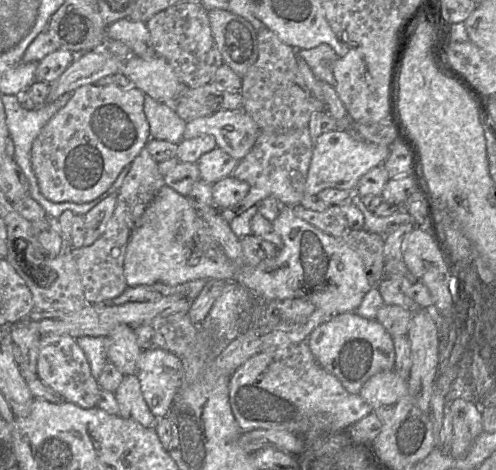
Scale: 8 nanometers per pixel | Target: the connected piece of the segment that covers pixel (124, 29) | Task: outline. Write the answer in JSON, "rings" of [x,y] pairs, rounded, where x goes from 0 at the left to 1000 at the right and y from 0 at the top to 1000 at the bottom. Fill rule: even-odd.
{"rings":[[[260,38],[240,40],[216,55],[218,85],[248,89],[264,106],[264,115],[300,123],[313,117],[302,68],[294,49]]]}

